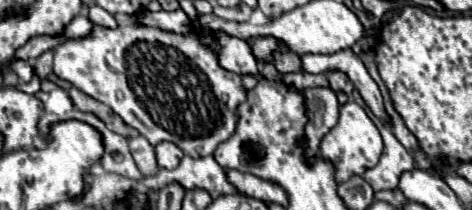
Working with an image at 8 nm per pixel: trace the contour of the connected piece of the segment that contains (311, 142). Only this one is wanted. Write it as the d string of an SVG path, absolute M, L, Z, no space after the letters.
M304 88L300 90L304 94L306 100L306 110L308 110L308 122L306 122L306 148L304 148L304 158L306 162L312 166L314 164L314 156L318 152L318 144L322 140L322 136L336 126L338 122L338 100L336 94L330 88Z

